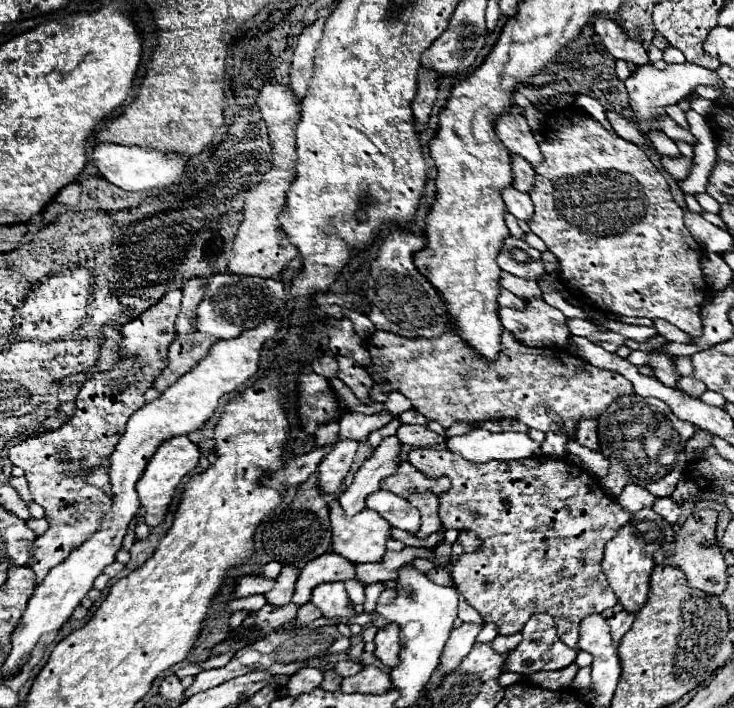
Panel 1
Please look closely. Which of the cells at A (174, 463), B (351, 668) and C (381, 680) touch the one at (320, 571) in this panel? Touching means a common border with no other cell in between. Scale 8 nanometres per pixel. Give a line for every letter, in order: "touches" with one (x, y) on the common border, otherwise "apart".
A: apart
B: apart
C: apart

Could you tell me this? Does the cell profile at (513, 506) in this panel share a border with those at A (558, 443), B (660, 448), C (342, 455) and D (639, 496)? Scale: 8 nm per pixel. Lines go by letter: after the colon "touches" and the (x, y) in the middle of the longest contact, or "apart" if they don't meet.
A: touches (552, 457)
B: touches (604, 491)
C: apart
D: touches (622, 506)

